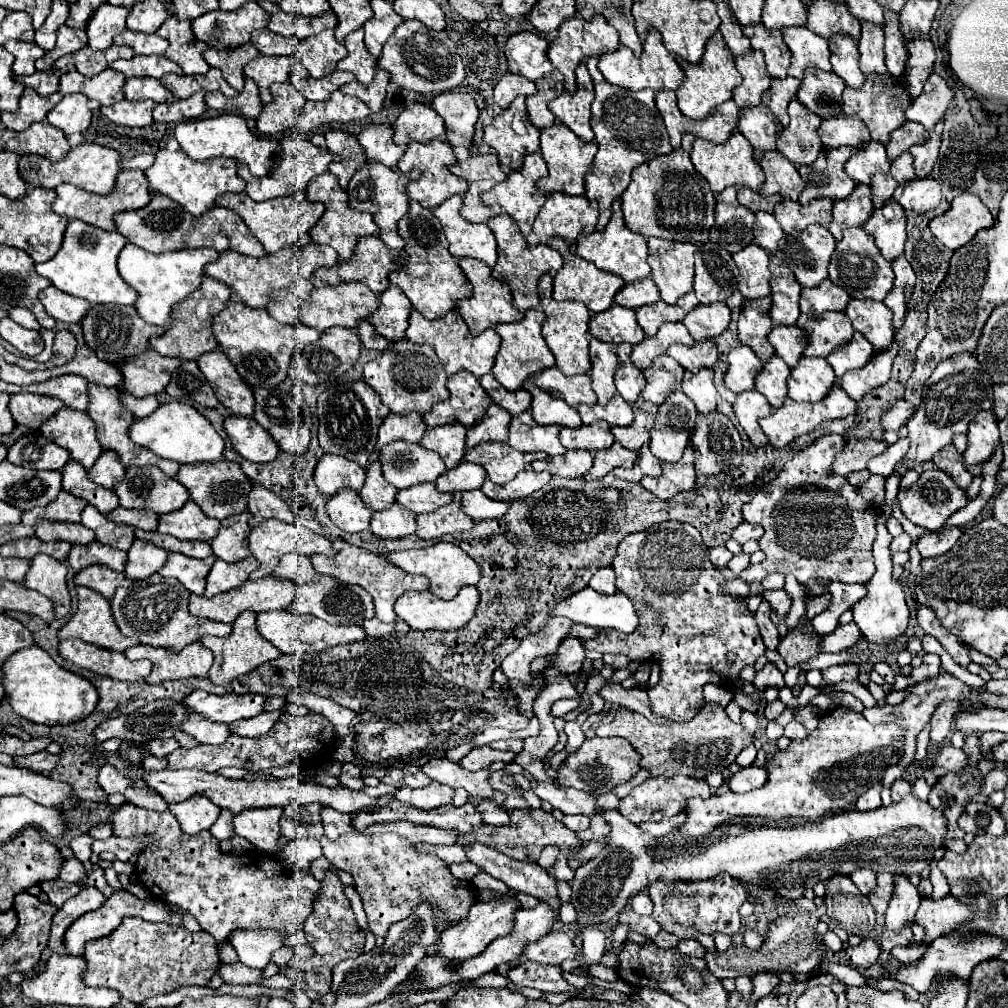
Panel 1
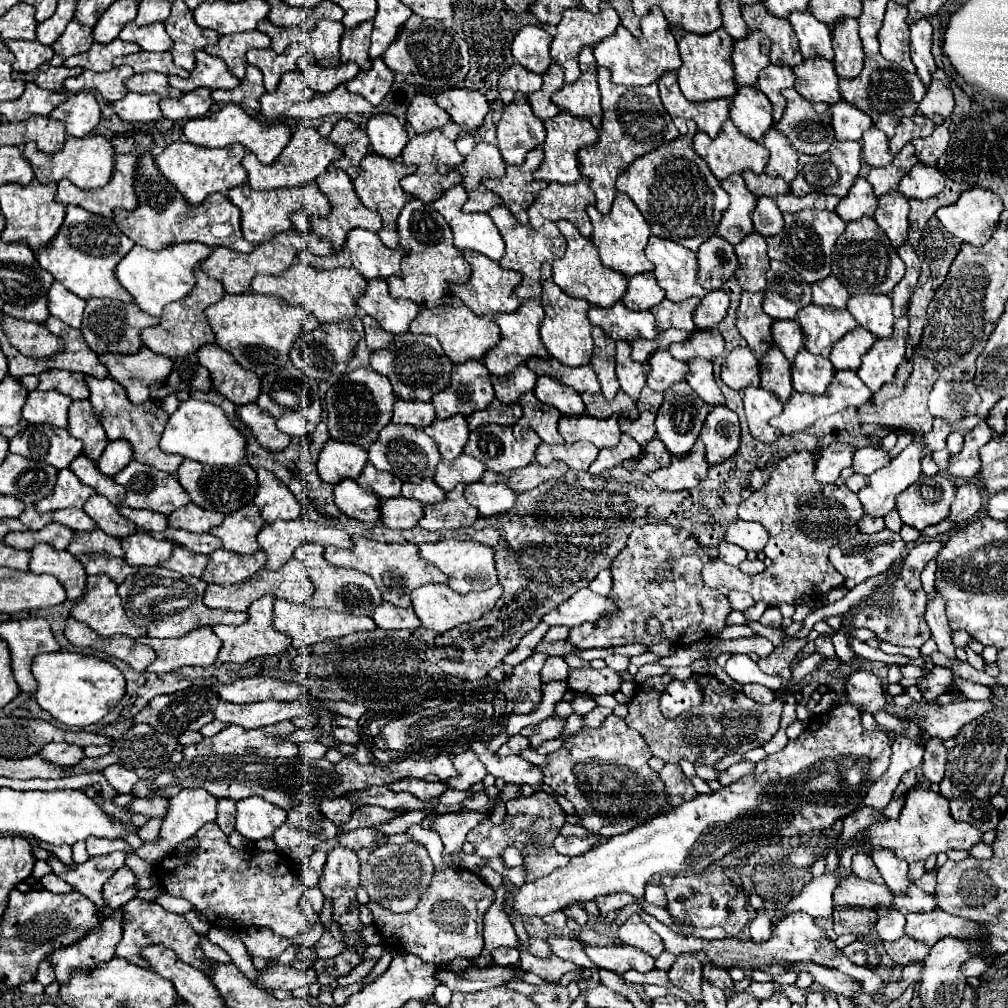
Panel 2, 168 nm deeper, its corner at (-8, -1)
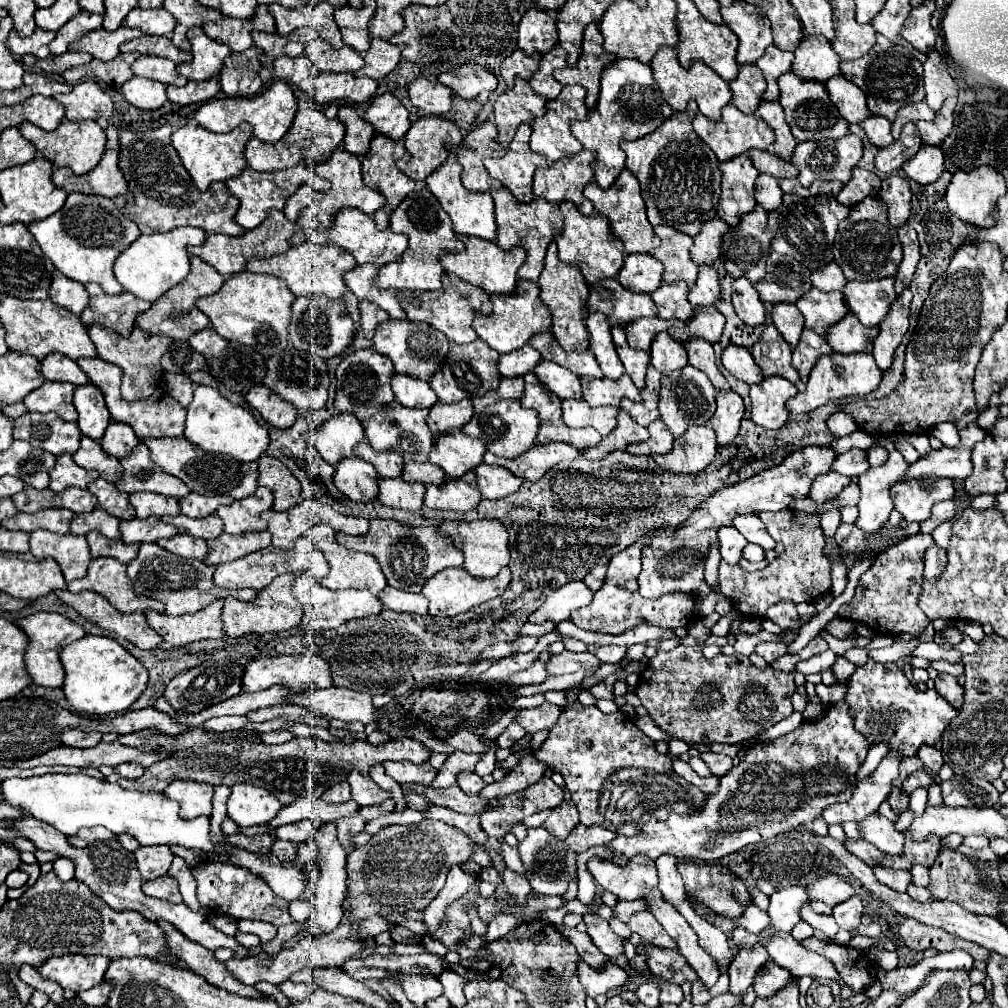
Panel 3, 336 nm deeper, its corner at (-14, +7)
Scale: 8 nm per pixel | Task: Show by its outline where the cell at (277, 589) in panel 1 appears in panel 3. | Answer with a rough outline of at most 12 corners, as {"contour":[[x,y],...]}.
{"contour":[[306,536],[292,550],[266,548],[220,564],[218,588],[260,592],[296,570],[328,574],[322,552]]}

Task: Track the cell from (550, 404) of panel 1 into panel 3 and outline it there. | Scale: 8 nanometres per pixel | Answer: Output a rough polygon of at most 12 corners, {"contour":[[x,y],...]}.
{"contour":[[548,360],[534,374],[560,400],[582,400],[580,378]]}

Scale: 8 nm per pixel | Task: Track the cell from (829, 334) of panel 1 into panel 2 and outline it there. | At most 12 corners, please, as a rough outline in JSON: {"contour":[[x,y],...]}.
{"contour":[[800,308],[804,348],[828,356],[858,326],[848,310]]}

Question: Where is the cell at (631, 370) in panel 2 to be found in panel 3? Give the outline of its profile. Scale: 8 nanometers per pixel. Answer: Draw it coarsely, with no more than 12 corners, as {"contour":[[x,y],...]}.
{"contour":[[622,326],[612,328],[616,352],[626,374],[642,390],[648,352],[628,346]]}

